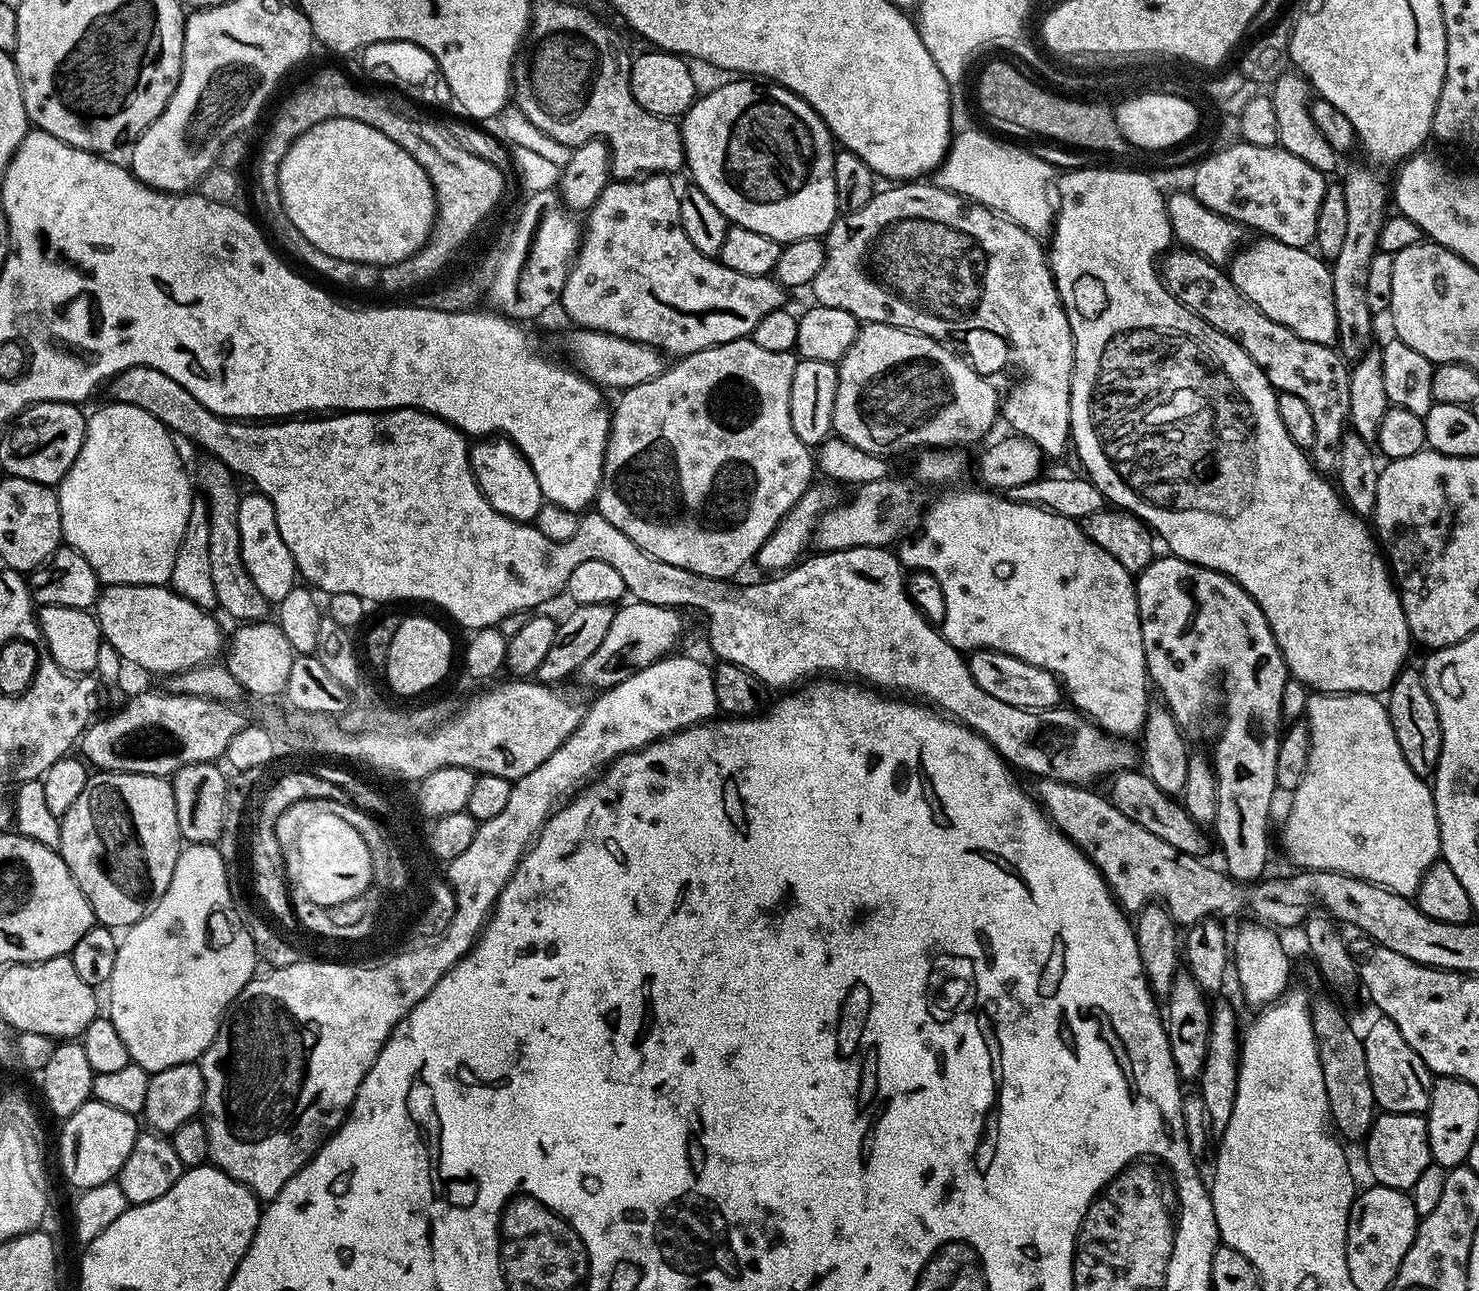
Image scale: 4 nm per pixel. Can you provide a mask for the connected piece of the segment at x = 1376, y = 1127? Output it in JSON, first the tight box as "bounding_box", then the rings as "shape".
{"bounding_box":[1364,1111,1433,1190],"shape":[[[1381,1111],[1368,1132],[1364,1146],[1368,1155],[1368,1172],[1373,1176],[1371,1179],[1387,1188],[1410,1190],[1414,1182],[1418,1182],[1422,1170],[1433,1163],[1428,1145],[1428,1122],[1418,1112]]]}

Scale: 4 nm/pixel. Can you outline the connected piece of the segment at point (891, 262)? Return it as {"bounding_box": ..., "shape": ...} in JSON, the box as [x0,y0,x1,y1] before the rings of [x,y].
{"bounding_box":[810,182,1074,457],"shape":[[[900,182],[888,189],[877,191],[875,196],[857,212],[845,212],[837,215],[832,229],[823,237],[824,265],[813,278],[810,292],[816,295],[816,304],[834,306],[834,310],[847,310],[854,318],[869,324],[889,324],[895,328],[905,328],[907,332],[921,332],[932,340],[951,342],[953,345],[964,344],[963,355],[967,357],[973,368],[981,374],[1000,372],[1009,364],[1017,368],[1024,377],[1009,390],[1008,396],[1002,400],[1002,420],[1009,424],[1011,431],[1017,436],[1025,436],[1045,457],[1060,456],[1069,451],[1072,423],[1070,422],[1070,390],[1072,389],[1072,367],[1074,366],[1074,338],[1070,330],[1070,322],[1066,318],[1066,310],[1060,301],[1056,283],[1052,280],[1052,270],[1048,266],[1045,249],[1040,249],[1041,241],[1032,236],[1013,220],[1007,220],[998,212],[975,204],[973,200],[965,200],[957,192],[948,192],[937,188],[932,182]]]}

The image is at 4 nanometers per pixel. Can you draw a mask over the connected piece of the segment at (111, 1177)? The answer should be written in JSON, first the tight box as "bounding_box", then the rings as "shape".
{"bounding_box":[60,1099,138,1190],"shape":[[[93,1099],[85,1102],[73,1116],[63,1121],[64,1129],[60,1132],[60,1168],[76,1190],[111,1184],[119,1177],[126,1158],[130,1158],[130,1150],[134,1150],[134,1142],[138,1135],[136,1123],[137,1117],[126,1114],[126,1110],[118,1110],[114,1106],[106,1106],[106,1102]]]}

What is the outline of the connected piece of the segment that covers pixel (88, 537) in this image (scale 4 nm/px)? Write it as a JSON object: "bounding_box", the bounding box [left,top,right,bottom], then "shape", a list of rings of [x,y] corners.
{"bounding_box":[58,402,194,585],"shape":[[[108,402],[105,408],[89,415],[87,421],[82,450],[78,450],[74,466],[70,466],[58,485],[63,543],[78,550],[94,566],[101,585],[167,585],[172,579],[174,558],[178,558],[178,546],[182,534],[186,534],[186,518],[190,518],[194,499],[194,484],[189,469],[187,472],[180,461],[177,441],[154,414],[146,414],[138,406]]]}

